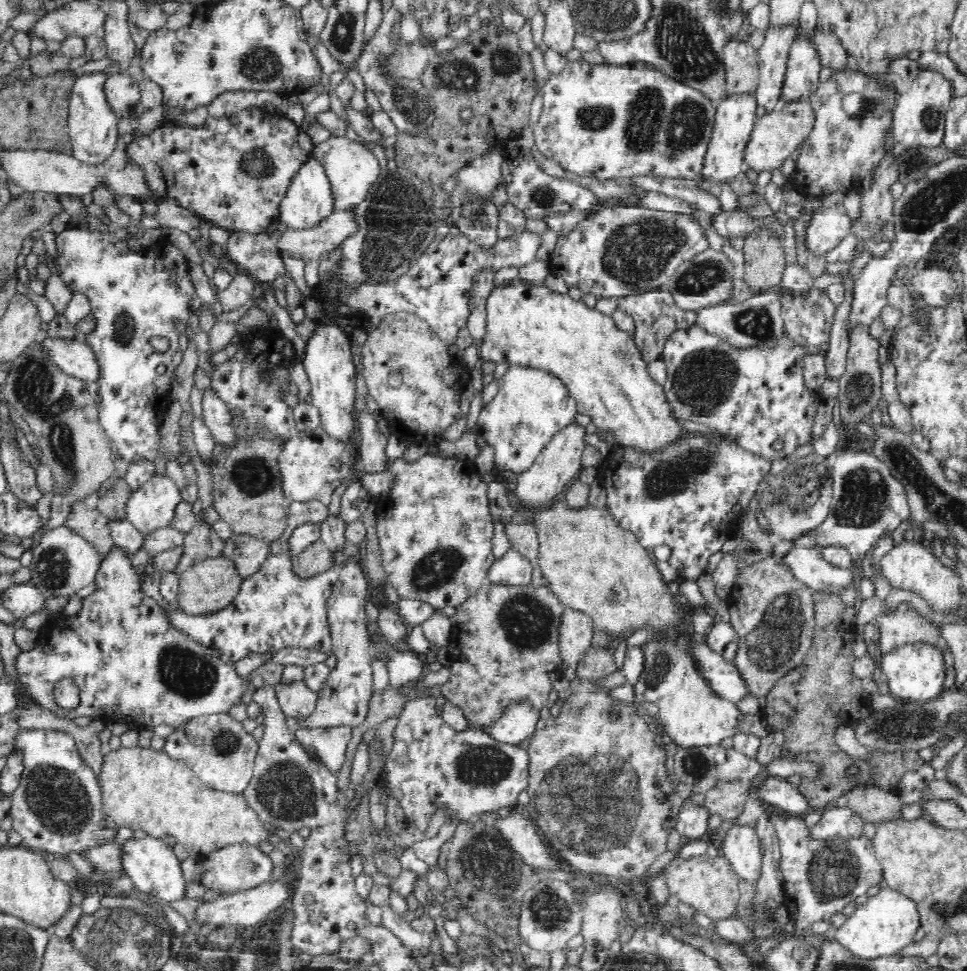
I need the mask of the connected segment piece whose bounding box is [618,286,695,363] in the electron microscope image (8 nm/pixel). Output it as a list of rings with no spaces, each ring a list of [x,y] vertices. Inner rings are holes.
[[[656,286],[654,290],[650,290],[650,292],[645,294],[621,296],[618,299],[618,309],[632,317],[635,326],[632,335],[642,353],[642,357],[644,357],[644,361],[647,363],[660,358],[666,341],[674,332],[688,330],[688,328],[695,325],[695,322],[692,321],[694,312],[678,306],[676,299],[672,295],[672,290],[667,287]]]

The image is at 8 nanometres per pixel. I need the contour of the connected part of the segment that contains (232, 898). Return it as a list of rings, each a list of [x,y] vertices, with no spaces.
[[[281,879],[275,882],[267,882],[256,888],[241,890],[237,893],[217,896],[215,900],[204,900],[196,906],[192,914],[192,922],[203,930],[206,926],[216,927],[218,925],[243,925],[263,922],[264,918],[274,910],[289,904],[290,889],[284,885]]]

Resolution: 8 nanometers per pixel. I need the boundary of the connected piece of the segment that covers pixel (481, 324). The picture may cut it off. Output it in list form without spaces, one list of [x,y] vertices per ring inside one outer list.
[[[485,275],[473,291],[472,316],[468,320],[468,328],[472,338],[479,344],[488,336],[488,298],[494,292],[493,279],[494,275]]]

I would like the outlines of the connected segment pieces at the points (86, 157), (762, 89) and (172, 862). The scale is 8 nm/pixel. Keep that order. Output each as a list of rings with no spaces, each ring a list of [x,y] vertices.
[[[97,71],[75,79],[70,98],[69,118],[66,126],[70,144],[72,144],[72,157],[90,165],[106,161],[116,149],[121,136],[119,118],[110,108],[103,93],[105,76],[104,72]]]
[[[780,28],[780,30],[768,30],[765,32],[765,38],[762,46],[757,50],[759,58],[760,82],[753,99],[756,103],[755,118],[762,118],[767,114],[772,114],[782,100],[782,88],[785,82],[785,76],[788,68],[789,48],[795,37],[795,28]]]
[[[144,835],[142,838],[132,837],[124,844],[124,867],[136,888],[146,894],[152,894],[166,902],[180,902],[188,896],[188,879],[184,875],[184,867],[172,847],[166,845],[161,839]]]

